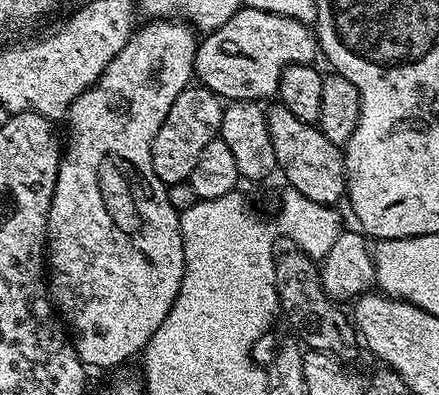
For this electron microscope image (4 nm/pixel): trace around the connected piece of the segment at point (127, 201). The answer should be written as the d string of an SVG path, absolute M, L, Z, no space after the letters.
M153 19L151 22L144 24L133 31L131 38L126 42L126 46L122 46L122 50L118 50L118 54L114 54L114 58L110 62L110 66L106 66L106 70L96 79L96 83L90 85L78 99L68 107L66 117L66 125L68 124L68 140L66 136L66 147L63 149L60 157L60 169L58 170L58 178L54 186L54 198L50 202L50 214L48 215L48 239L46 241L46 272L50 277L50 299L54 305L55 311L62 317L63 323L74 333L74 343L76 352L80 355L81 362L89 369L92 368L116 368L119 364L124 364L132 355L143 353L145 346L150 342L150 338L154 334L154 330L158 330L158 326L162 326L162 322L166 318L166 314L170 314L170 310L174 306L174 298L178 298L178 290L182 286L182 278L184 277L184 243L182 242L182 230L180 229L180 213L174 206L170 206L170 198L168 197L167 187L158 178L158 174L154 174L154 166L152 165L152 143L158 134L158 130L162 126L162 122L166 122L166 114L170 114L170 106L174 106L174 98L178 98L178 94L182 94L184 89L189 87L194 80L194 65L196 62L196 46L198 36L195 31L187 23L179 20L161 20Z

